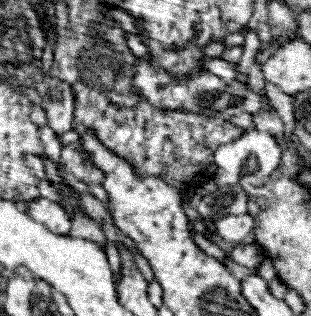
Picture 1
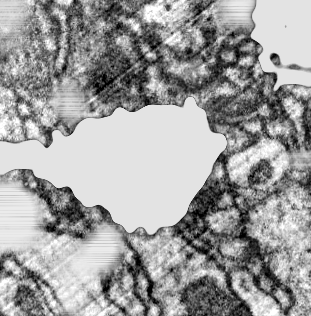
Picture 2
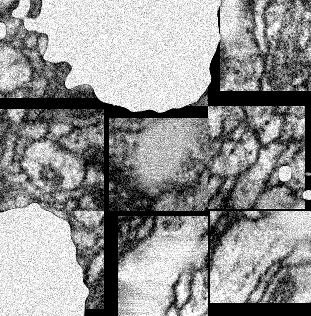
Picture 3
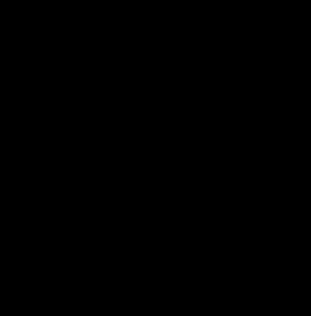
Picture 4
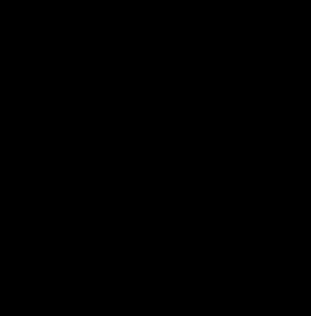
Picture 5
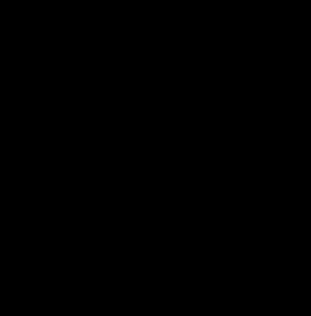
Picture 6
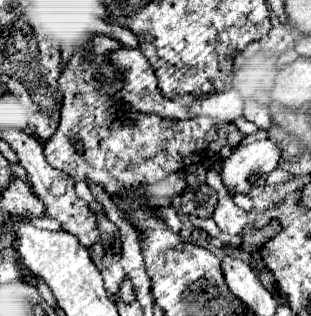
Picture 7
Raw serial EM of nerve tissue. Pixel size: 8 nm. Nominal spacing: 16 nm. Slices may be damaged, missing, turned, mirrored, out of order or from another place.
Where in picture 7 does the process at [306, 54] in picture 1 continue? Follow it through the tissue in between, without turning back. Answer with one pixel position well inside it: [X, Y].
[302, 80]

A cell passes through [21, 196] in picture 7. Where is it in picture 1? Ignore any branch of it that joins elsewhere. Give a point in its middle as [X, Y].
[43, 211]

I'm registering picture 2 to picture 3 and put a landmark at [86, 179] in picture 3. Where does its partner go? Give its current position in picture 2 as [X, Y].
[224, 176]

